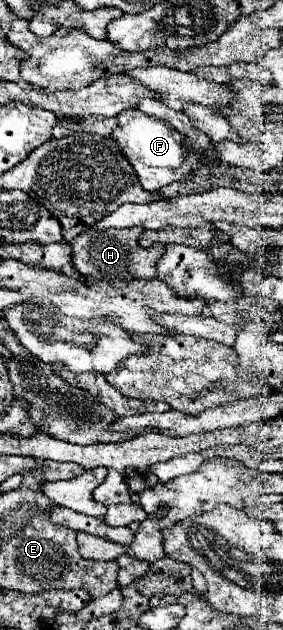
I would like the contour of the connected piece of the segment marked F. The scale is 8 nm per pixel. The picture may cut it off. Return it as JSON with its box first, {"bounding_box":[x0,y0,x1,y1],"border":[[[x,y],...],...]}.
{"bounding_box":[113,109,203,191],"border":[[[139,109],[121,111],[117,115],[117,119],[119,119],[119,125],[113,131],[113,139],[125,151],[125,155],[127,155],[129,163],[133,165],[145,191],[159,191],[161,187],[165,187],[173,181],[181,181],[201,167],[203,159],[199,159],[199,155],[195,155],[185,145],[183,135],[179,135],[179,131],[175,131],[175,127],[167,125],[165,121],[143,115]]]}

